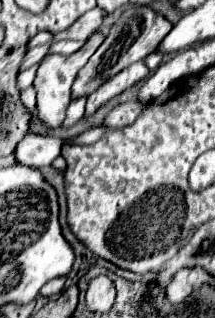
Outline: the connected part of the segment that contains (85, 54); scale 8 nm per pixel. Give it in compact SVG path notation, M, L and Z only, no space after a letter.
M92 34L92 36L86 40L86 44L82 46L82 50L78 50L76 54L72 54L72 56L48 54L48 56L42 60L42 64L40 64L40 68L38 68L38 74L36 74L36 80L34 80L34 86L36 86L36 90L38 90L38 116L40 116L40 120L42 120L46 126L50 126L50 128L60 128L60 124L62 124L62 120L64 120L64 116L66 116L66 108L68 108L68 104L70 104L70 100L72 100L72 96L70 96L72 82L74 82L78 70L86 64L86 60L88 60L88 58L96 52L96 48L102 44L102 40L104 40L102 34Z

